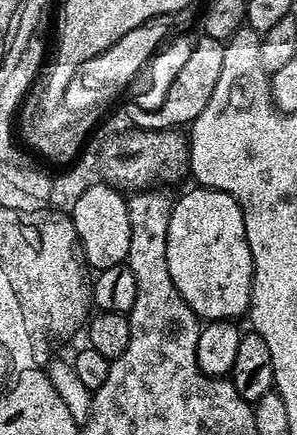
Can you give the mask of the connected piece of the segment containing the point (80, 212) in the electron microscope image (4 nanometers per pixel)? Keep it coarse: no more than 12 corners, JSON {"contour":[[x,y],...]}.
{"contour":[[89,185],[69,209],[88,269],[129,254],[120,189]]}

